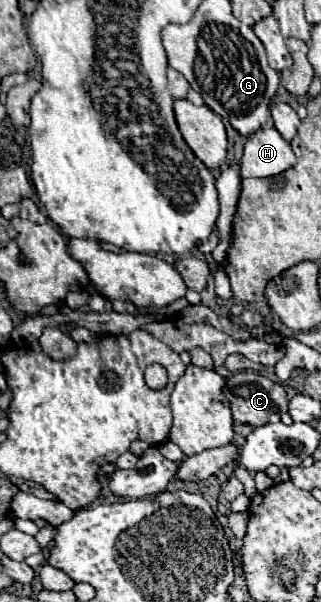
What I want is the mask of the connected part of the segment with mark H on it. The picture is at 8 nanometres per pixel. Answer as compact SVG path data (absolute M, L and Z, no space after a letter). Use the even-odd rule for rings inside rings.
M275 127L255 131L241 159L241 177L273 177L295 165L291 143L285 141Z

